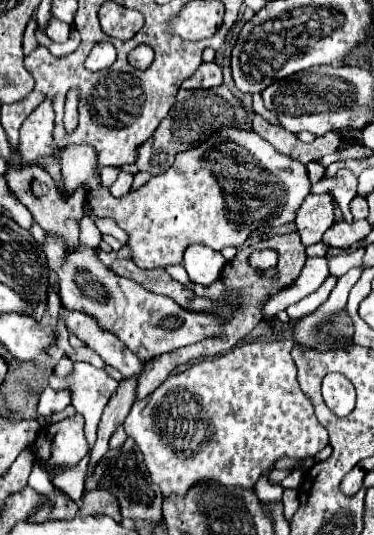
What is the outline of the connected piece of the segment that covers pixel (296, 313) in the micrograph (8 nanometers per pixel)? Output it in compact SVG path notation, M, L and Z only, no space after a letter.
M327 276L327 280L323 282L323 286L321 286L319 290L315 290L313 294L305 296L303 300L299 300L297 304L293 304L293 306L287 308L289 318L303 318L303 316L315 312L315 310L317 310L317 308L319 308L327 298L329 298L329 294L331 294L335 282L337 282L335 276Z

